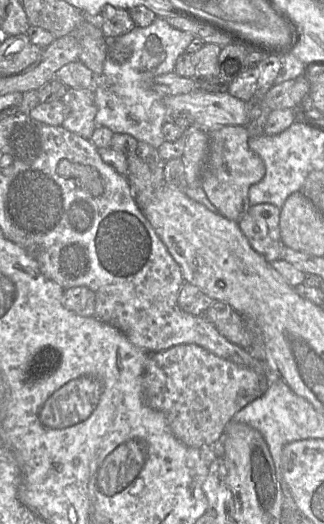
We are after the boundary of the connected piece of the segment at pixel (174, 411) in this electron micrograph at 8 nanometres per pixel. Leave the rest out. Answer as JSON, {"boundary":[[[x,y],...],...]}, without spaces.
{"boundary":[[[195,344],[177,345],[150,353],[143,374],[143,398],[162,412],[178,440],[189,447],[211,449],[233,416],[261,397],[270,380],[261,373],[220,358]]]}

